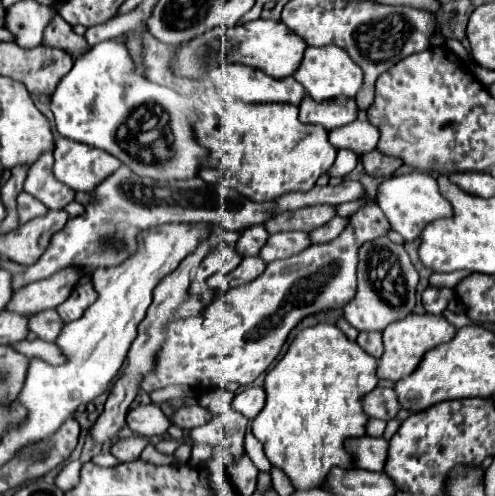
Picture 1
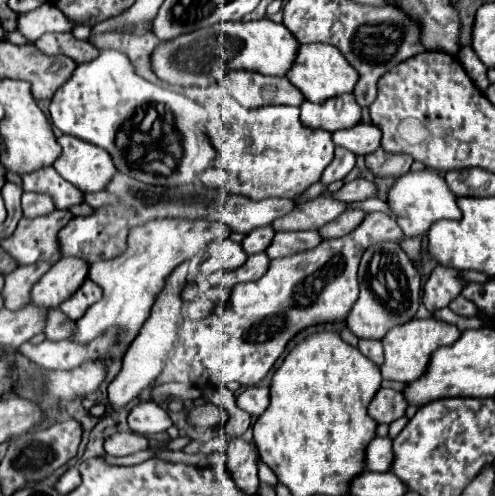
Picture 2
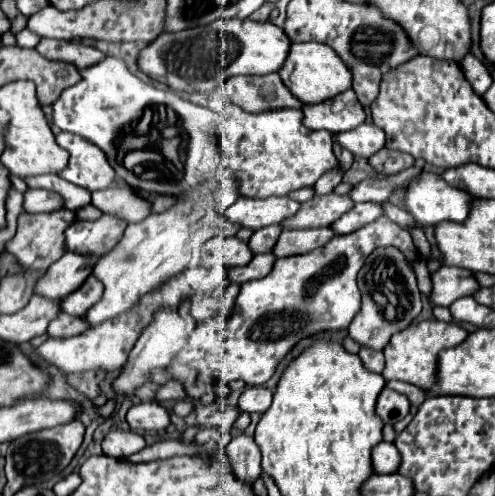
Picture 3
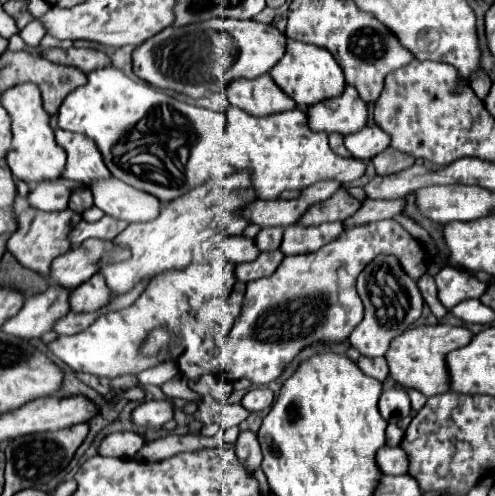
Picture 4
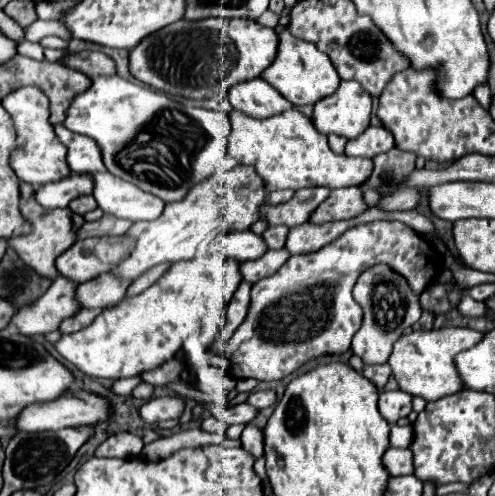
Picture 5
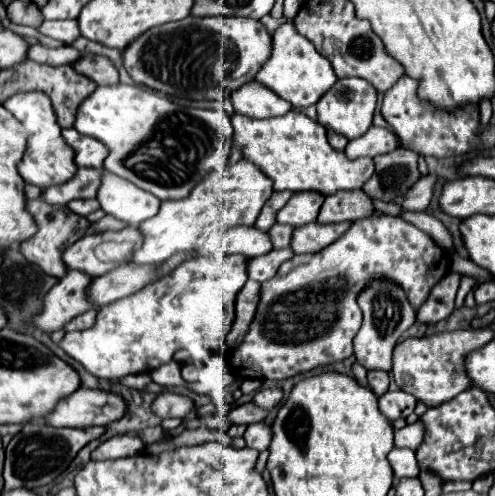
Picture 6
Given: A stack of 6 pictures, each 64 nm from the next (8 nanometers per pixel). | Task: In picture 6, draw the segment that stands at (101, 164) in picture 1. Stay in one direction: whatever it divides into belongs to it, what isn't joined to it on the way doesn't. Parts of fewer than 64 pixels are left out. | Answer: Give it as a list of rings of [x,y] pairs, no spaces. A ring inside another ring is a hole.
[[[72,128],[62,130],[62,138],[74,150],[74,162],[78,168],[104,168],[108,148],[94,138],[82,136]]]

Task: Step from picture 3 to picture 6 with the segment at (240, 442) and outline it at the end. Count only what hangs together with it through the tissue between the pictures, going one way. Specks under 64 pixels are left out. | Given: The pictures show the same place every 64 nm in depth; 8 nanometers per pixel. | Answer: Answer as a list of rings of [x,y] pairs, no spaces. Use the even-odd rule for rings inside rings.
[[[250,424],[244,432],[244,440],[246,440],[246,446],[248,448],[254,448],[258,452],[266,450],[268,448],[268,442],[270,442],[270,426],[268,424]]]

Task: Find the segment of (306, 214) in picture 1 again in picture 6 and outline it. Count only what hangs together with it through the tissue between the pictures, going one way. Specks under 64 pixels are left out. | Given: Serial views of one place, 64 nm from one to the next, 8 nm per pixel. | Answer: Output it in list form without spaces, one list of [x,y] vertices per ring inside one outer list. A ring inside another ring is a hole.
[[[362,190],[356,192],[336,192],[332,196],[326,196],[318,222],[330,224],[330,222],[342,222],[342,220],[360,220],[370,216],[374,210],[372,200]]]

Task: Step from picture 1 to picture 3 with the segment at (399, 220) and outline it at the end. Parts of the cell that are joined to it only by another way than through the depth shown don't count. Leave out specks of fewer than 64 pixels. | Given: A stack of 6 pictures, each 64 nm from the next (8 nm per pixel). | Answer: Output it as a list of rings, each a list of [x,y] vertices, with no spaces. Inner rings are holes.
[[[424,170],[420,176],[416,176],[408,182],[408,186],[404,188],[404,206],[406,206],[406,212],[414,218],[414,226],[410,226],[408,232],[423,256],[430,257],[431,255],[431,245],[424,235],[424,228],[434,226],[444,220],[454,220],[454,222],[464,220],[468,216],[470,200],[472,200],[472,196],[468,196],[466,192],[462,192],[458,188],[452,188],[450,184],[444,182],[444,178],[440,178],[434,172],[428,172],[428,170]]]

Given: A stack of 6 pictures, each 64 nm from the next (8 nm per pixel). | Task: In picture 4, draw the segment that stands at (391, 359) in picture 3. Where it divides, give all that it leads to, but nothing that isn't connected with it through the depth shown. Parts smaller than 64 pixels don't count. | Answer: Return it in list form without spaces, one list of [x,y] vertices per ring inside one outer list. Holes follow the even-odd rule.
[[[424,324],[424,326],[416,326],[410,328],[406,332],[402,332],[400,336],[396,336],[396,340],[392,340],[388,352],[386,352],[386,360],[388,360],[388,368],[390,368],[390,376],[408,386],[408,388],[416,388],[420,390],[424,396],[436,396],[436,394],[444,394],[448,390],[448,372],[446,372],[446,354],[450,350],[460,348],[462,344],[468,344],[472,340],[472,332],[462,328],[462,326],[448,326],[448,324]]]

